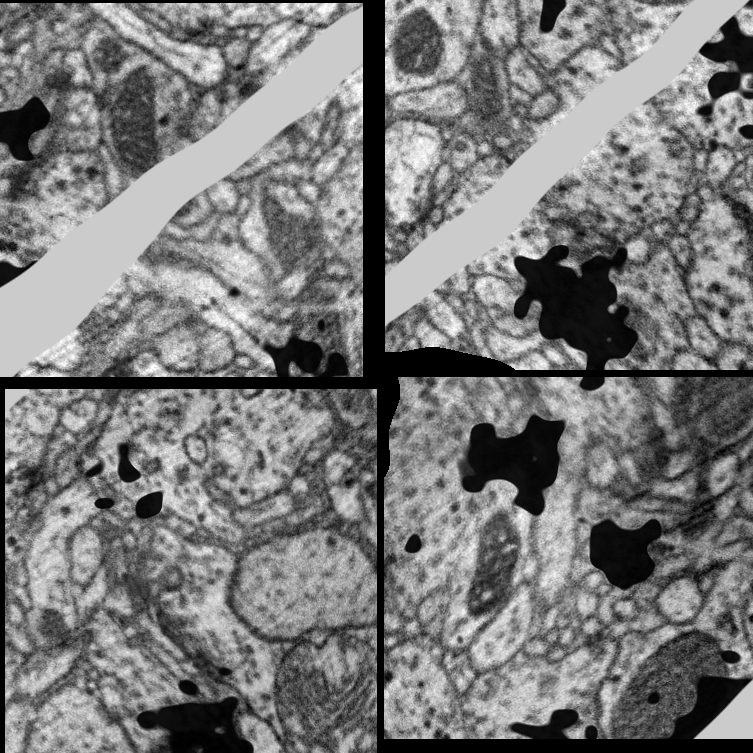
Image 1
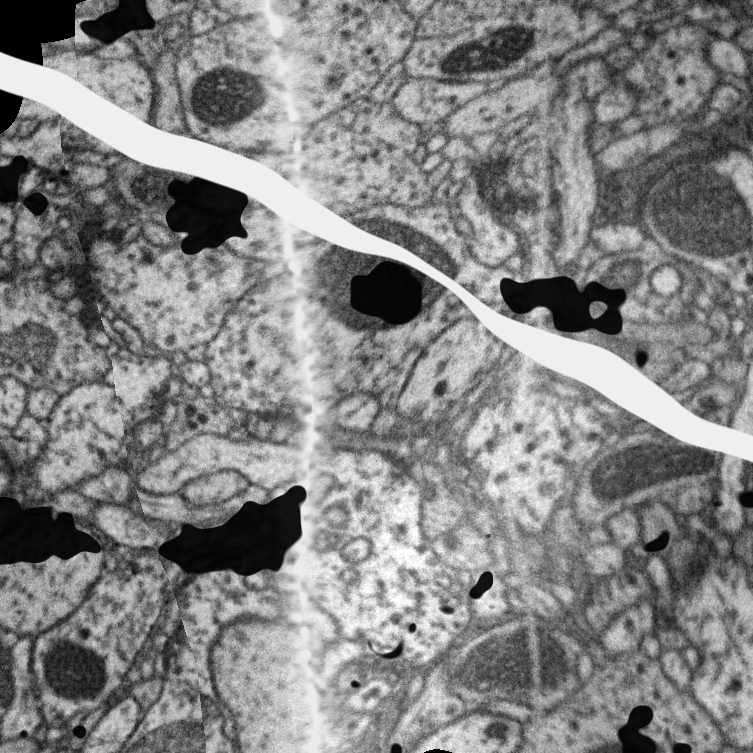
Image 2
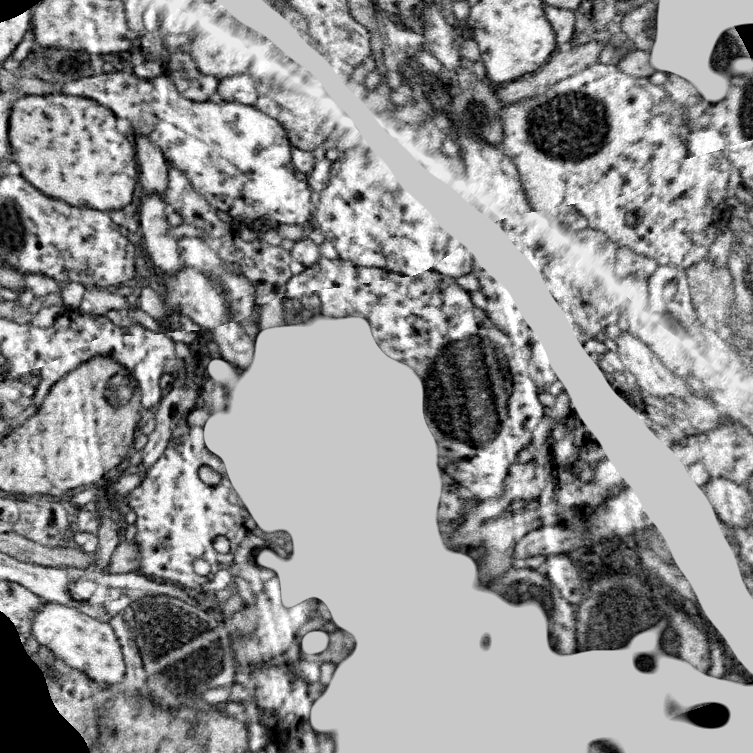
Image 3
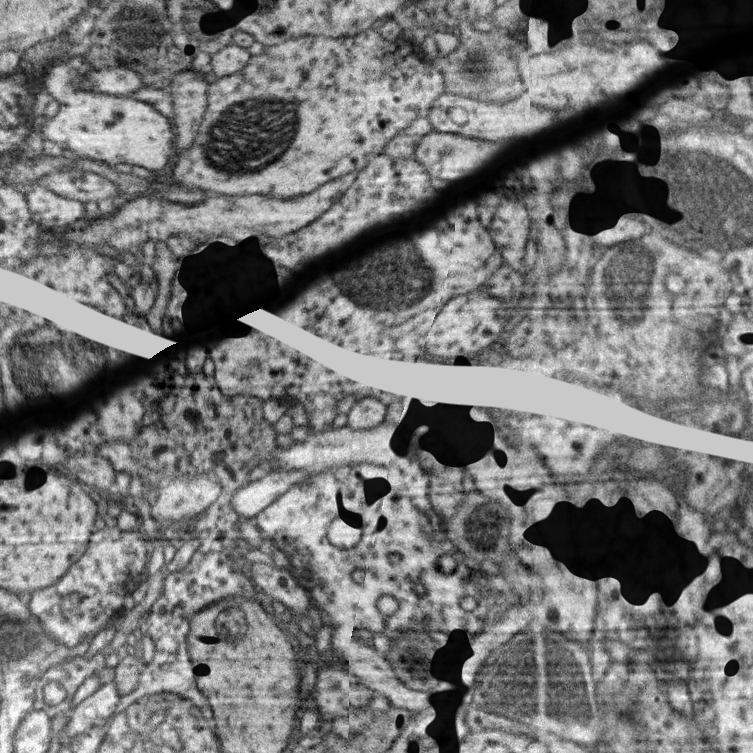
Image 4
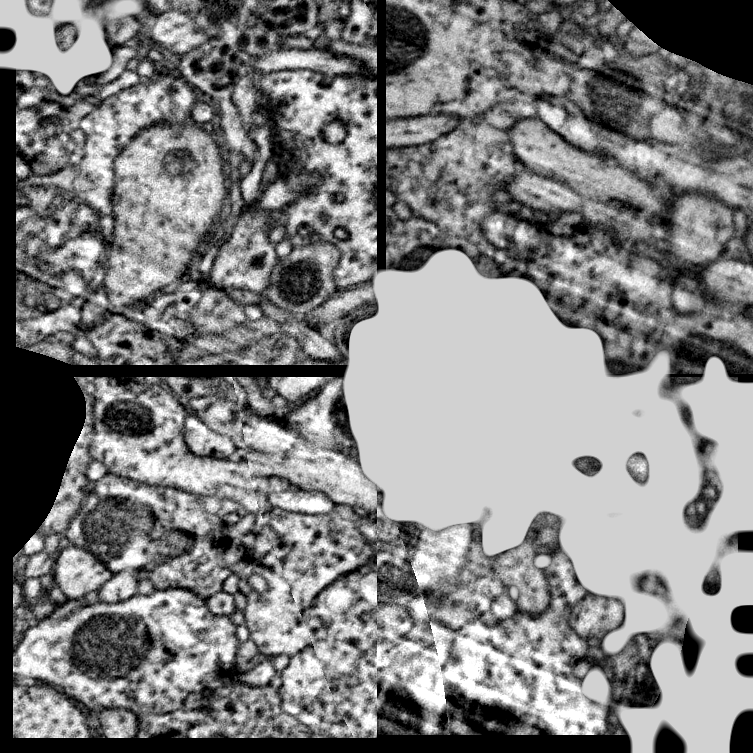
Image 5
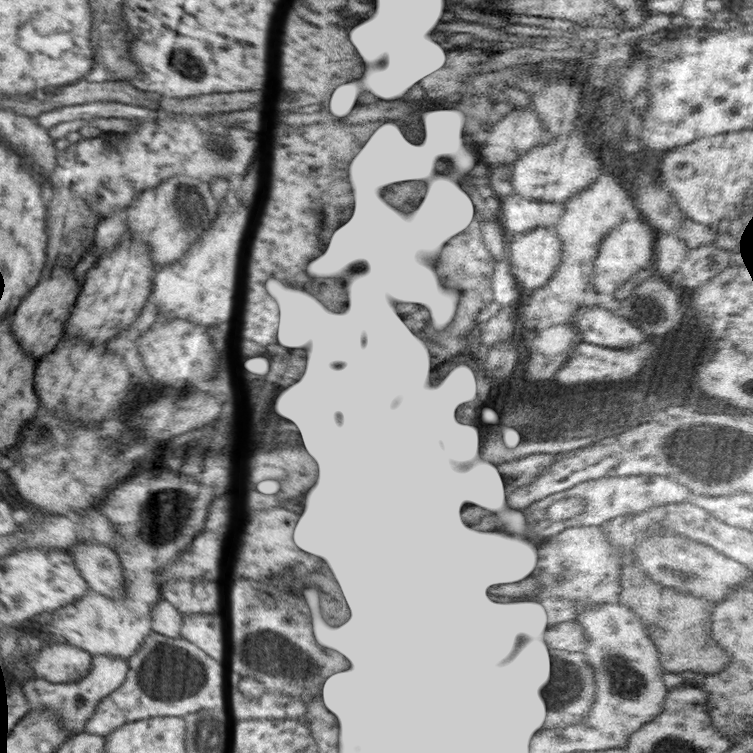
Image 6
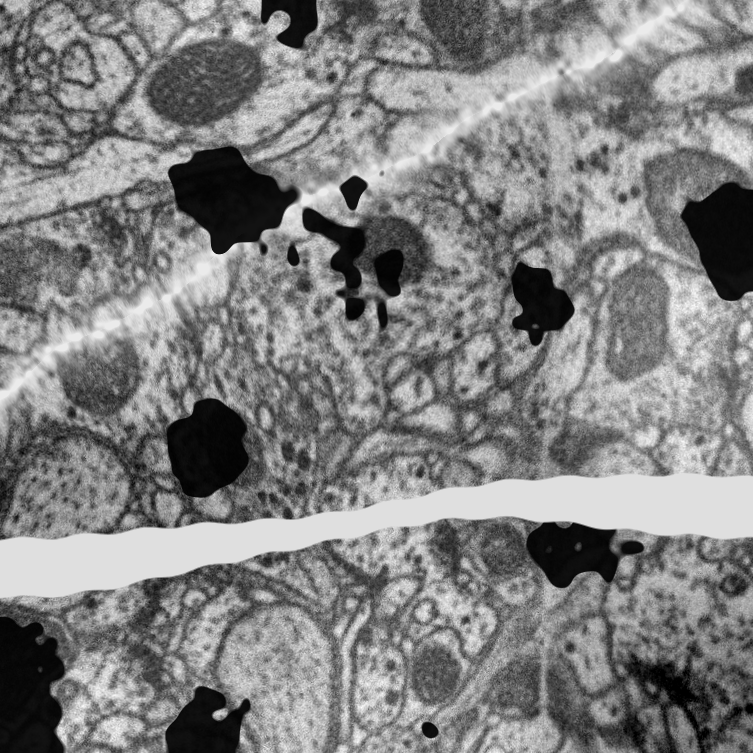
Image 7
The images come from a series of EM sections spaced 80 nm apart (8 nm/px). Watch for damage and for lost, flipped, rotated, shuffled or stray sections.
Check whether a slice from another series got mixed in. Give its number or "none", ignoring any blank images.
6

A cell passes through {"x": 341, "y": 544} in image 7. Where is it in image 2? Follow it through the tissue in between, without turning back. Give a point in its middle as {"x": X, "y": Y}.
{"x": 393, "y": 605}

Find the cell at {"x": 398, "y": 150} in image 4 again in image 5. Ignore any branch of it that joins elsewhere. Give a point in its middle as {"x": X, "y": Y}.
{"x": 503, "y": 115}

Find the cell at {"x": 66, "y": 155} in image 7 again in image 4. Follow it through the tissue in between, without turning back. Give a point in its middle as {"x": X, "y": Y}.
{"x": 53, "y": 213}

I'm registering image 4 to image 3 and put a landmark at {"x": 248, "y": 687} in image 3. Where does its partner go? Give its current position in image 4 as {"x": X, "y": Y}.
{"x": 602, "y": 636}

